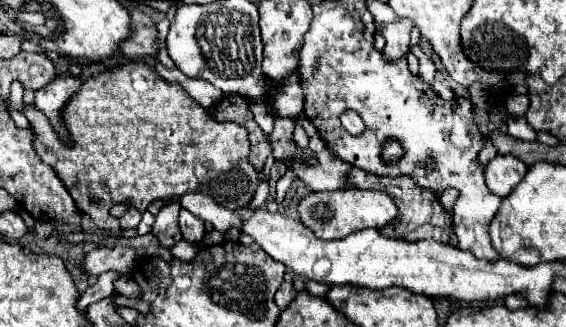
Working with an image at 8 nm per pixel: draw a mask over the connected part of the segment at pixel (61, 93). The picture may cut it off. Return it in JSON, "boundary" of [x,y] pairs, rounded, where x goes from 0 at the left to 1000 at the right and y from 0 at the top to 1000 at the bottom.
{"boundary":[[[104,229],[94,260],[83,260],[62,284],[62,333],[83,352],[90,370],[90,388],[108,419],[111,437],[122,431],[118,388],[111,382],[111,333],[122,315],[122,303],[140,278],[143,242],[129,229]]]}

